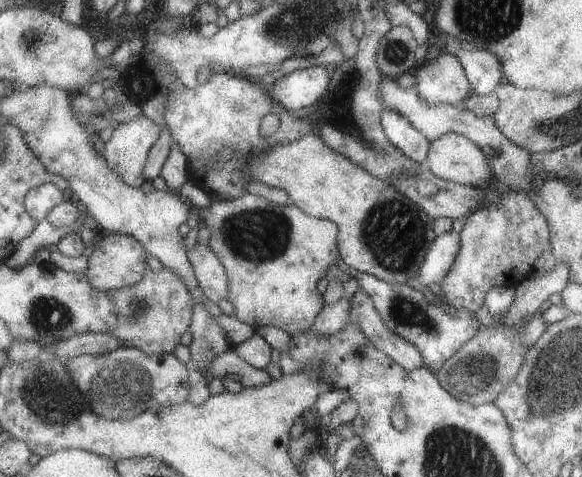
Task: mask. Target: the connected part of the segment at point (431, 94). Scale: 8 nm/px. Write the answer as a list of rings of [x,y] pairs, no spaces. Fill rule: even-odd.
[[[449,52],[417,65],[414,74],[418,97],[431,105],[461,105],[472,93],[460,59]]]

